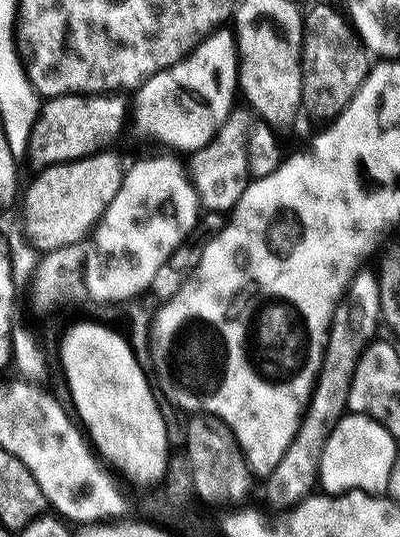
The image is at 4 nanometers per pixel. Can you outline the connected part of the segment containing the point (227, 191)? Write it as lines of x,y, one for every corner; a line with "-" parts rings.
235,106
227,117
226,124
216,133
214,140
189,156
188,179
198,190
198,202
206,211
229,212
244,193
250,169
246,152
248,136
252,131
250,119
252,120
251,112
245,106

